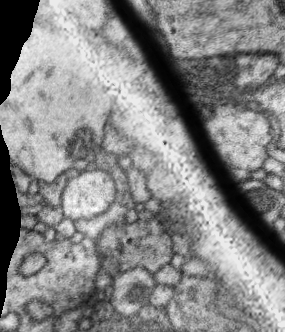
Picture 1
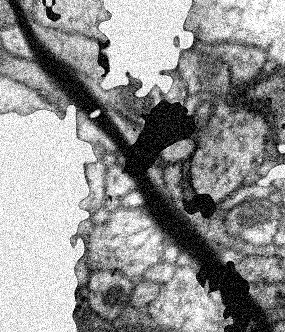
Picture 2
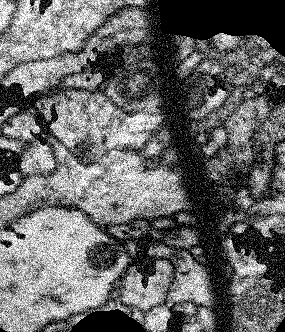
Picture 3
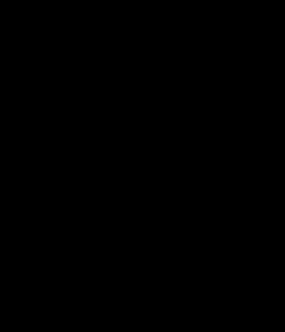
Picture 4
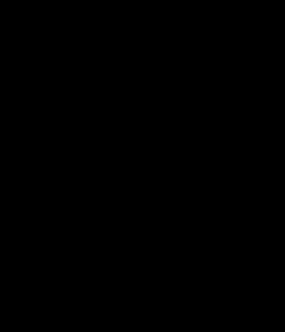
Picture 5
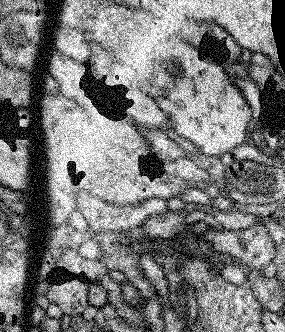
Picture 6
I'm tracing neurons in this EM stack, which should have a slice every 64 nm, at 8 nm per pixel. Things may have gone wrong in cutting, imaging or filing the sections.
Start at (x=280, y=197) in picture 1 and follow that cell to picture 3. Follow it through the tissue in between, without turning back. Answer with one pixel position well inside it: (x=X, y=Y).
(x=197, y=96)

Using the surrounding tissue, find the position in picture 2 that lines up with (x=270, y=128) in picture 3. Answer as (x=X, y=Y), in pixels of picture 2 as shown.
(x=272, y=291)

